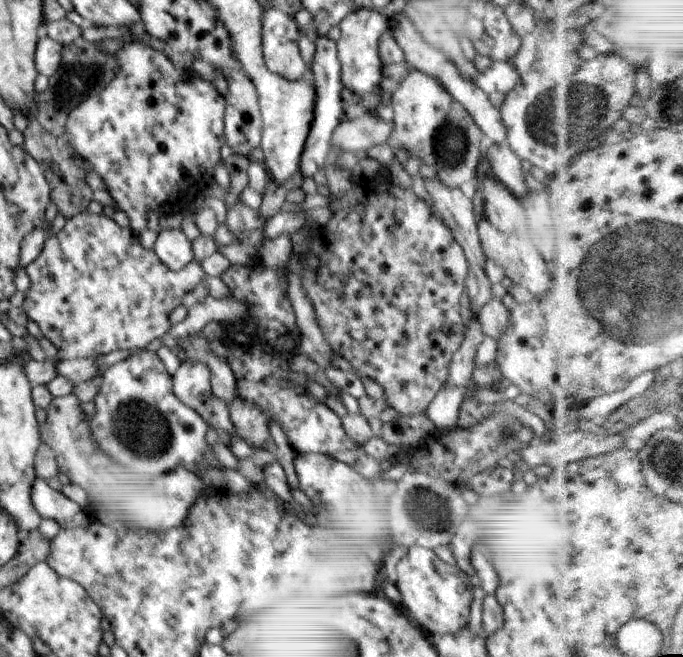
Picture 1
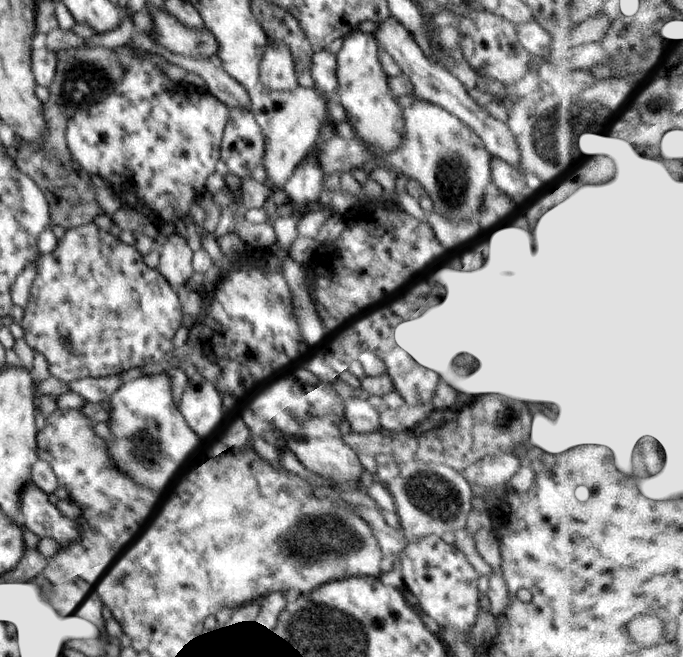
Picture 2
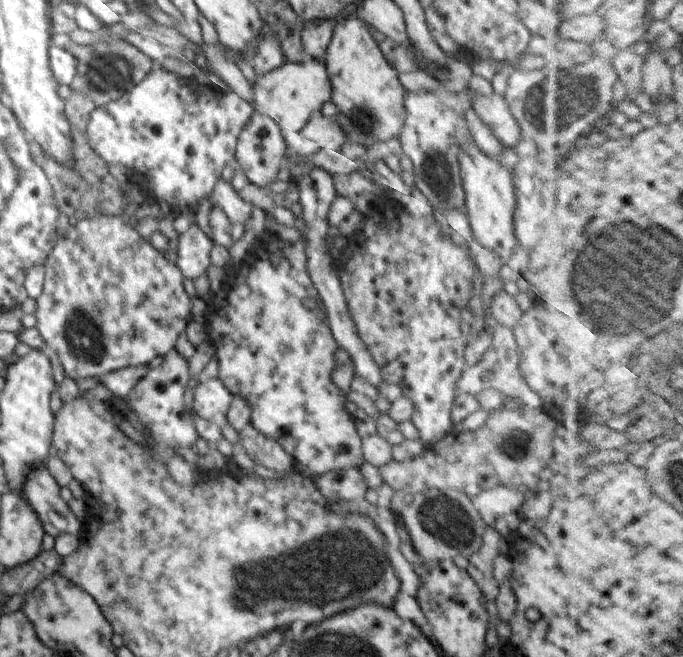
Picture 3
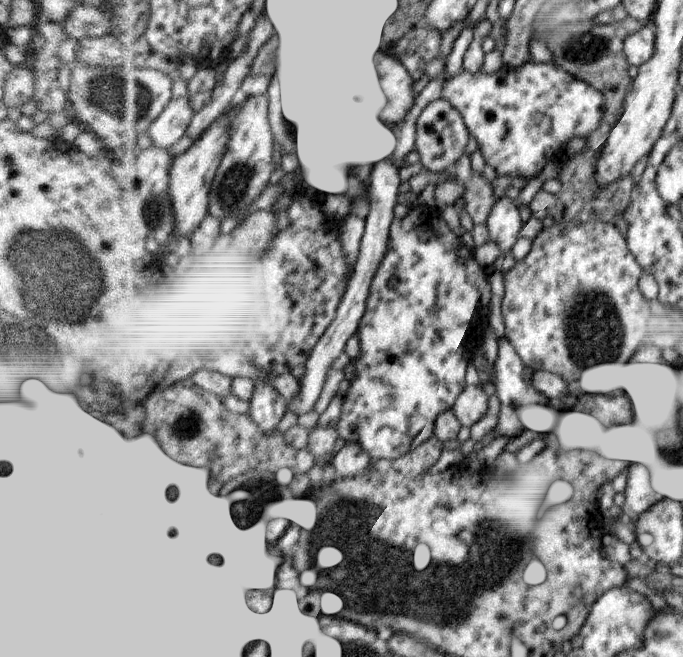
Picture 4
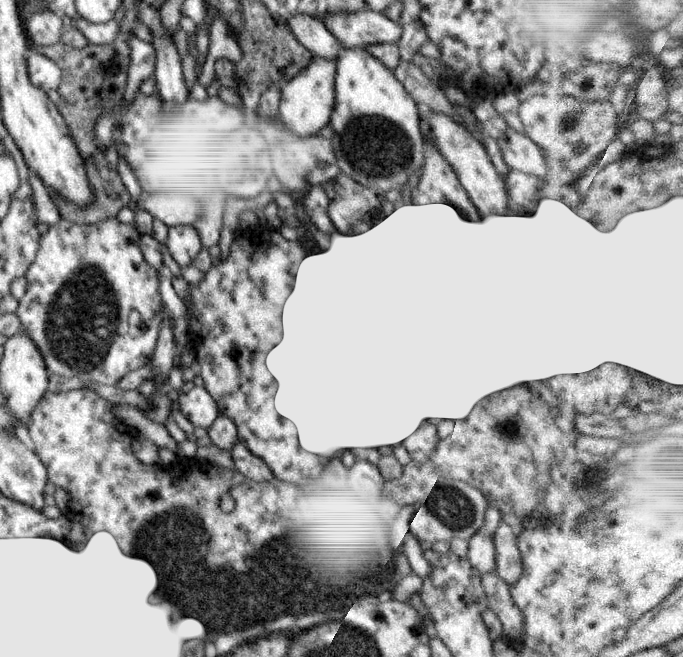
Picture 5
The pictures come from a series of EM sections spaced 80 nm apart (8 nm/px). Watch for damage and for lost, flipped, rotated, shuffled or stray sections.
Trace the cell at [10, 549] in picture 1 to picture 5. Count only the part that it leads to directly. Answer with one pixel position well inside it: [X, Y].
[17, 529]

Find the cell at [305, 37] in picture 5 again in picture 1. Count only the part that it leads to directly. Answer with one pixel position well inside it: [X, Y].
[327, 70]

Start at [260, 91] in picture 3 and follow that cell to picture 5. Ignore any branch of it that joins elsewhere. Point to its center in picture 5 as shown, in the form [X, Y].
[307, 101]

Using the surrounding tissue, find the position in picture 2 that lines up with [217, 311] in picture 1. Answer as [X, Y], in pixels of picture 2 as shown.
[217, 328]

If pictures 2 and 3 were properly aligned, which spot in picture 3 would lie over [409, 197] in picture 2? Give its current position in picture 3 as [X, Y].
[396, 169]

